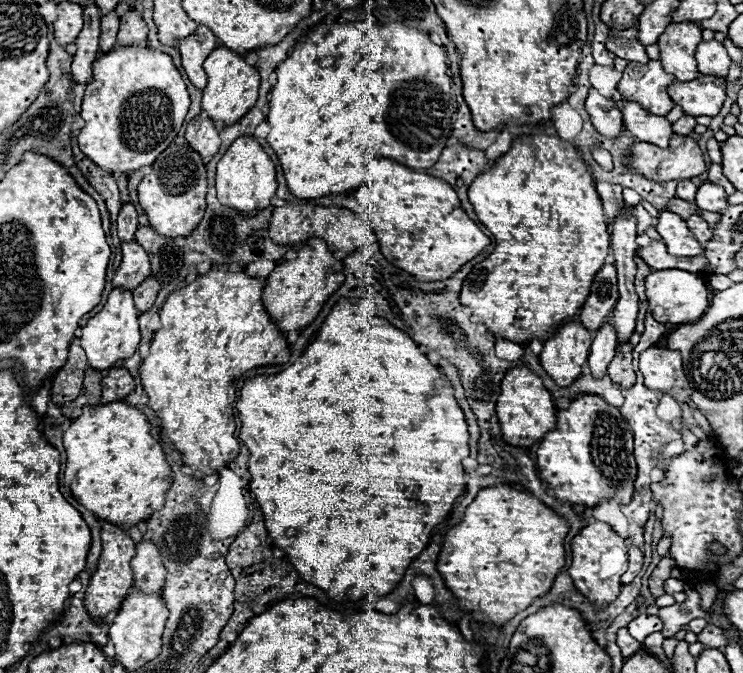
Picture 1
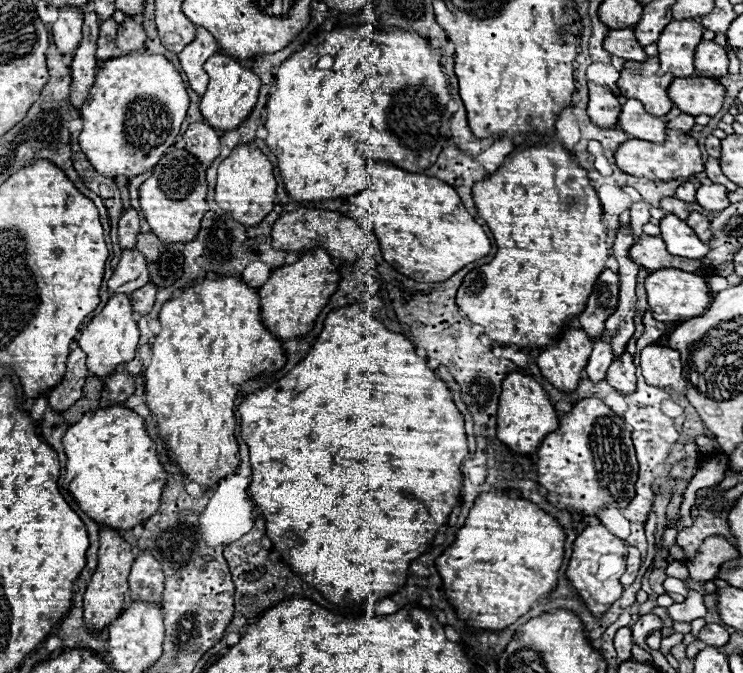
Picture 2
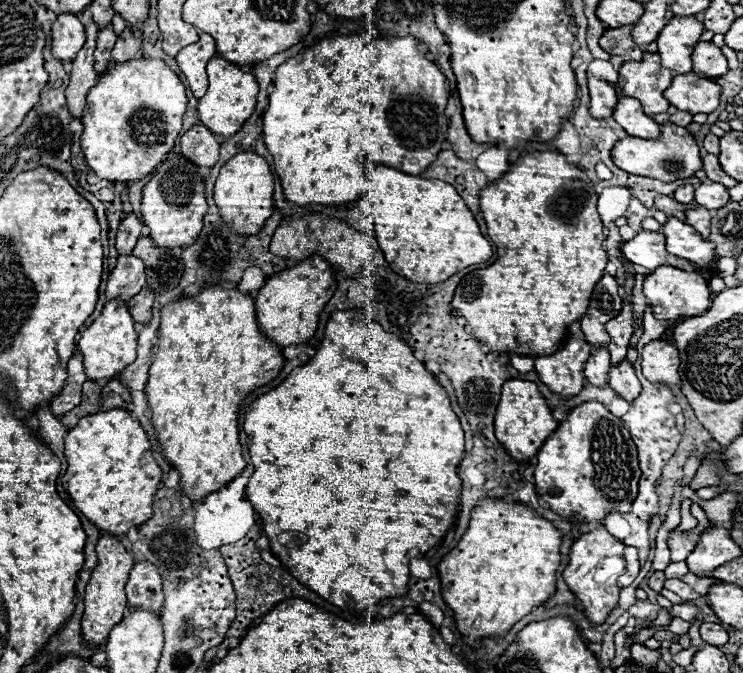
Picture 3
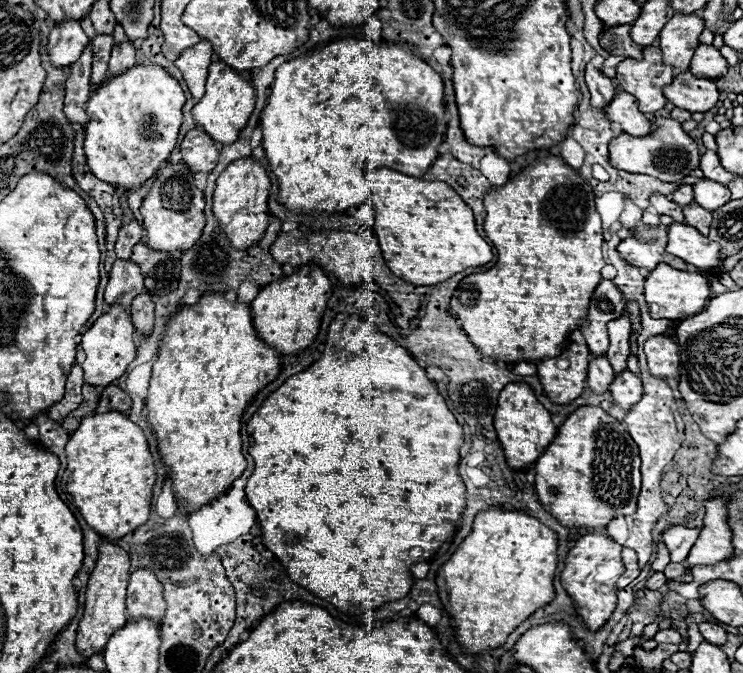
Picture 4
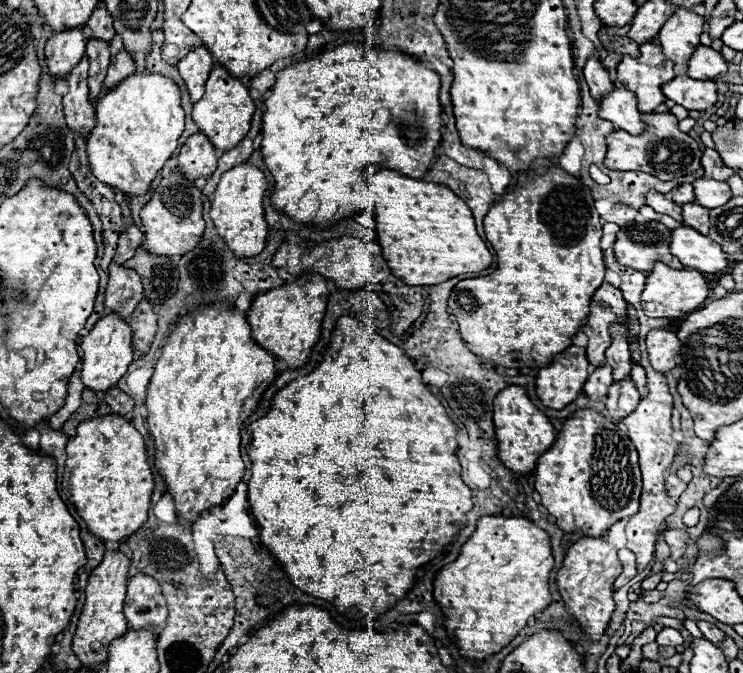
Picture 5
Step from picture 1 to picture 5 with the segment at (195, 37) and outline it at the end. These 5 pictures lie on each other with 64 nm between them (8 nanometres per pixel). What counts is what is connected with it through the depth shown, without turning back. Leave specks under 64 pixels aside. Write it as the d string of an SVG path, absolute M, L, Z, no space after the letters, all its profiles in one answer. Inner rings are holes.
M200 46L200 48L192 50L186 58L182 58L176 66L178 66L180 76L184 78L184 84L190 92L190 100L196 104L202 98L204 84L208 80L210 70L214 68L214 60L212 60L210 52L204 46Z

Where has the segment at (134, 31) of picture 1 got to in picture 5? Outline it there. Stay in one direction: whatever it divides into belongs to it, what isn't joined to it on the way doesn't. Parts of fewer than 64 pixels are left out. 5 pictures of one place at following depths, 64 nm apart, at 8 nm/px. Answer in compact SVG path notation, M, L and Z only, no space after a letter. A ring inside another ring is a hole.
M122 50L118 56L114 56L110 60L110 66L108 66L108 76L104 80L104 92L108 92L110 88L118 86L118 82L122 82L124 78L128 78L130 74L134 72L134 60L130 58L130 54L126 50Z

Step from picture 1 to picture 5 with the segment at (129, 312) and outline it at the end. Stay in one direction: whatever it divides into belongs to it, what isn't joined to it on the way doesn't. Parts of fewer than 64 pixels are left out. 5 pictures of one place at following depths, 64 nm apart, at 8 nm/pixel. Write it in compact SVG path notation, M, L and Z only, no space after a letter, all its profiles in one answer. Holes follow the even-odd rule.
M108 314L102 320L98 320L90 334L84 336L80 346L84 352L80 378L86 384L86 388L94 392L106 392L112 386L116 386L118 380L126 374L128 366L132 364L132 330L118 314Z

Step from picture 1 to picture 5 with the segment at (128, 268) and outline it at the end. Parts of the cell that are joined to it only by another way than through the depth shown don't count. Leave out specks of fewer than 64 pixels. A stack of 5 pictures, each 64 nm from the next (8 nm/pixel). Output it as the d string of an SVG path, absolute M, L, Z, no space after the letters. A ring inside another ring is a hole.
M110 264L110 282L106 288L106 306L122 316L124 320L136 310L138 302L144 298L140 276L120 264Z

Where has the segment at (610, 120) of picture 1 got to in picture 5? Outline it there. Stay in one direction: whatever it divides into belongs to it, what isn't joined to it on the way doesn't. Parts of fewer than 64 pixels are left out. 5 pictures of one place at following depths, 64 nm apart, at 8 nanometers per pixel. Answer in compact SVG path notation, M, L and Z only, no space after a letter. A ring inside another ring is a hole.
M590 56L586 60L584 66L584 78L590 86L590 94L594 96L594 100L600 100L604 96L604 92L610 92L614 88L608 70L604 68L604 64L600 60L596 60L594 56Z

